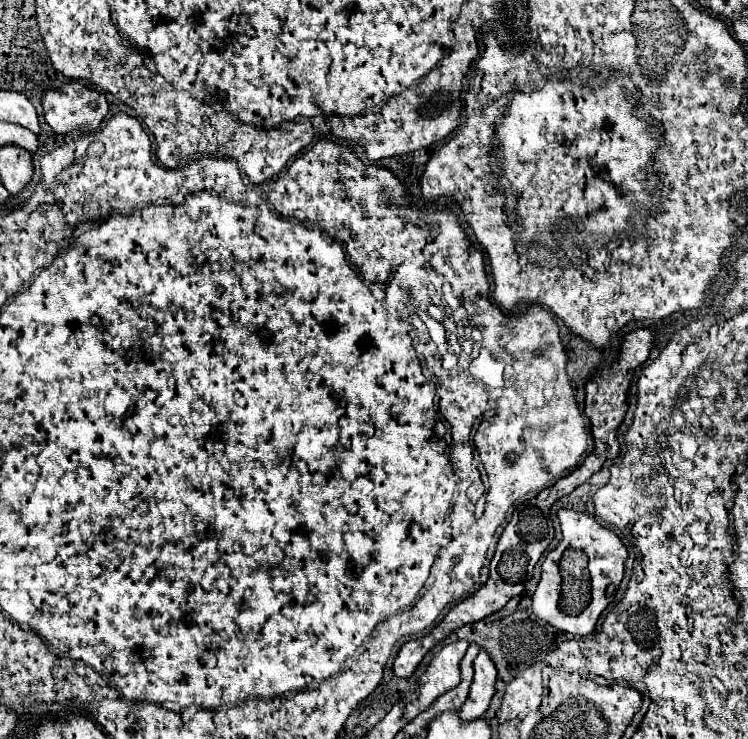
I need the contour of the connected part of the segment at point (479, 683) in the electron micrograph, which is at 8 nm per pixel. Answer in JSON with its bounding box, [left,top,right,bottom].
[459,650,497,722]

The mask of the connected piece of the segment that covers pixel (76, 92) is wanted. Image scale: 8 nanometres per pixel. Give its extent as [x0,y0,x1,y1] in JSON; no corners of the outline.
[41,82,109,134]

